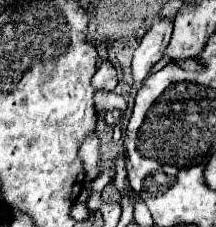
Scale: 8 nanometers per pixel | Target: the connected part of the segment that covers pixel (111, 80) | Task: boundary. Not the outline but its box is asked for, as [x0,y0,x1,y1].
[93,62,117,90]

